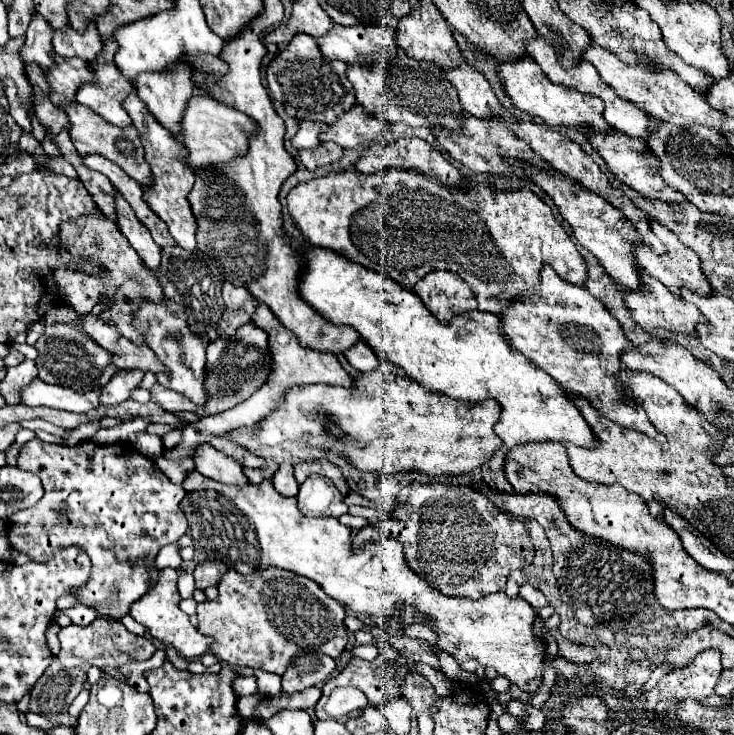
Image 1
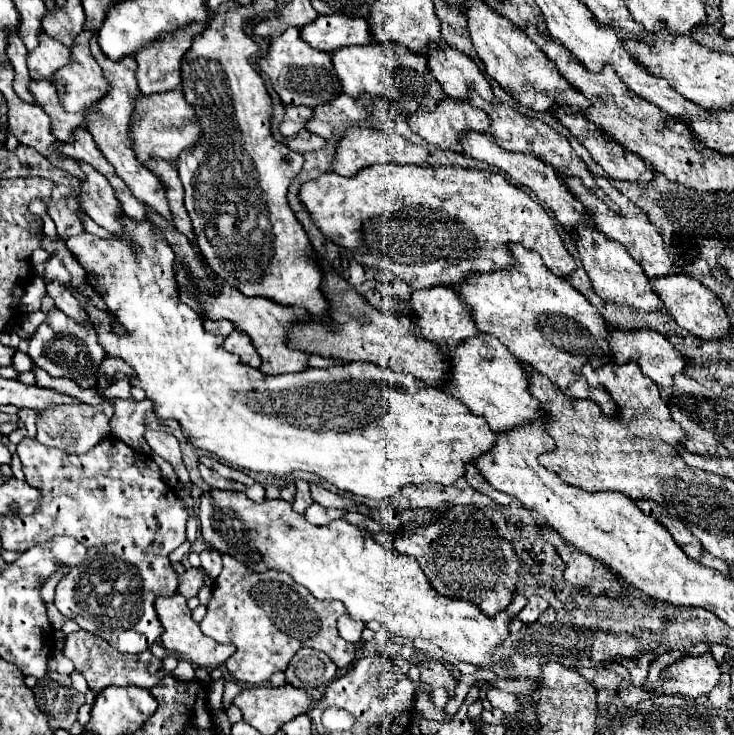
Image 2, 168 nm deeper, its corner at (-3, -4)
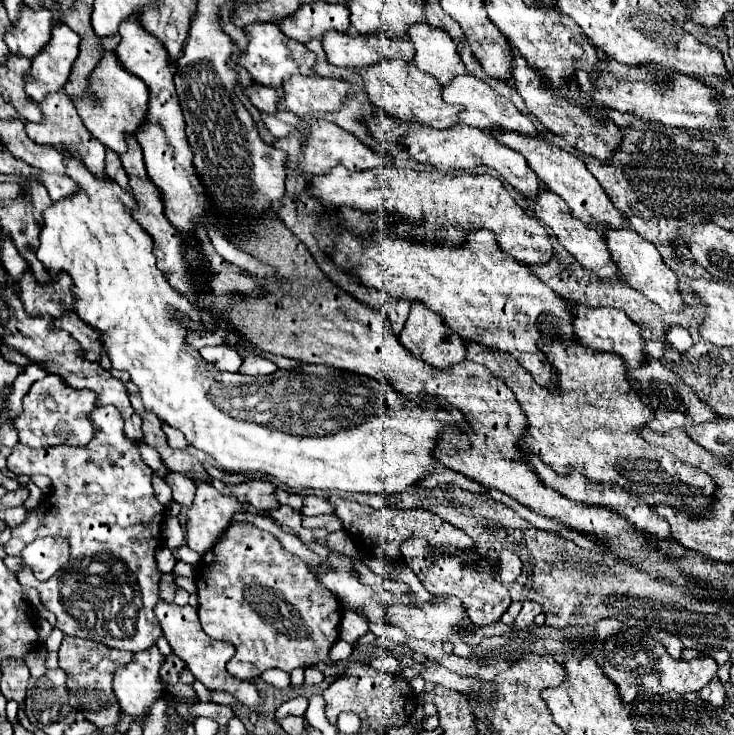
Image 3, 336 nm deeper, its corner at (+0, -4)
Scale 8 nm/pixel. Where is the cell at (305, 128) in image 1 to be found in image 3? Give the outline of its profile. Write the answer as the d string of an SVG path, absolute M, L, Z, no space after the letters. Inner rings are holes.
M260 84L246 86L246 88L242 88L242 92L262 112L276 112L276 108L278 108L276 104L278 104L278 100L284 95L282 89L276 90L276 88L268 88L268 86L260 86Z

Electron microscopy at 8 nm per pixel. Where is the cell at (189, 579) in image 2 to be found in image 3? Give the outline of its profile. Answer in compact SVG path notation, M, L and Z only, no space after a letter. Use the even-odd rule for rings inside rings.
M162 574L160 576L160 598L164 602L172 602L174 592L176 592L176 584L172 580L172 574Z

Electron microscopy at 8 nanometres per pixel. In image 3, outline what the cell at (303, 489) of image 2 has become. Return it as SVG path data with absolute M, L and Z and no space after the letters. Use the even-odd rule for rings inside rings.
M308 496L304 498L304 508L300 510L302 516L316 516L316 514L334 514L336 508L326 500L318 496Z

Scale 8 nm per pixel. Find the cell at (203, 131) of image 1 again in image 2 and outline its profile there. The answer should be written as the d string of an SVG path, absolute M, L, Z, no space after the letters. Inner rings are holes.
M181 90L141 96L135 102L135 120L131 124L131 134L137 158L143 164L151 158L177 162L183 150L191 150L199 142L199 138L203 138L203 130L199 130L199 122L195 120L195 106L187 104Z

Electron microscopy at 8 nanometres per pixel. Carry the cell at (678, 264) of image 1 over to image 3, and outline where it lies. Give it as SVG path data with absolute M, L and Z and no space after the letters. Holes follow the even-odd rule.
M494 130L492 134L500 144L504 144L504 146L516 150L518 154L522 154L526 158L528 166L544 182L544 186L548 190L552 190L554 194L562 196L562 200L568 204L568 208L572 210L572 214L576 218L580 218L582 222L586 222L590 226L594 224L594 220L596 222L606 222L610 226L618 226L618 228L628 226L626 216L620 210L616 210L616 206L606 198L604 188L598 186L598 180L588 172L582 158L556 148L554 144L550 144L544 138L528 138L528 136L522 136L522 134L508 134L506 130Z

